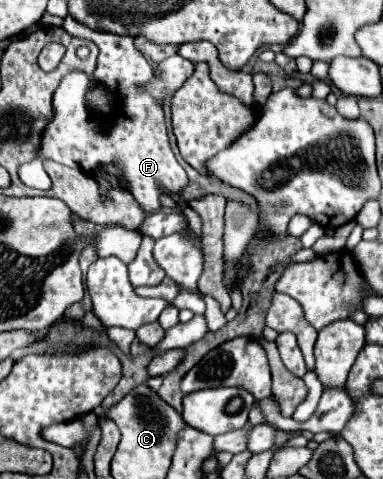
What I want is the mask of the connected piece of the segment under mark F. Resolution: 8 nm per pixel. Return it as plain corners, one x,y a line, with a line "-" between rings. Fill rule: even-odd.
71,16
63,18
63,28
73,36
93,40
99,46
99,60
91,76
81,70
73,70
65,74
63,82
57,86
53,96
55,116
43,132
41,156
69,164
85,174
91,174
97,166
119,164
127,190
133,194
137,204
141,204
147,214
157,212
161,208
161,194
179,194
187,186
187,174
175,160
169,146
161,104
145,92
145,84
153,78
153,68
135,48
135,38
131,36
99,32
-
91,82
99,82
115,96
115,106
109,116
100,116
87,108
85,94

